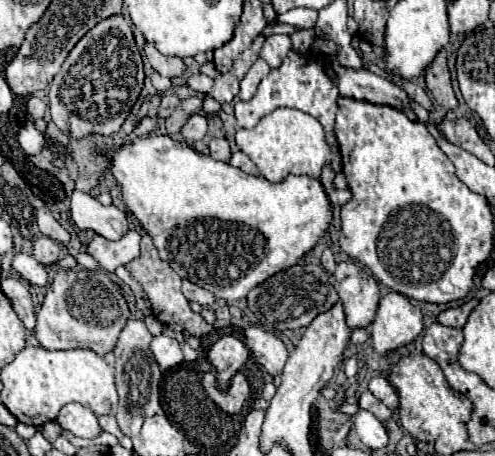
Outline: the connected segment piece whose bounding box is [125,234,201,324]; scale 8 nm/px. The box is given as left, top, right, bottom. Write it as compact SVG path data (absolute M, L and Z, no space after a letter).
M145 234L141 238L141 256L135 258L135 260L131 260L125 268L131 272L131 276L147 292L149 302L151 302L151 308L153 308L153 314L155 314L157 320L161 320L163 324L173 324L173 320L201 320L201 316L195 314L189 308L187 298L181 294L181 276L169 266L169 262L165 262L165 260L159 258L157 248L155 248L151 236Z

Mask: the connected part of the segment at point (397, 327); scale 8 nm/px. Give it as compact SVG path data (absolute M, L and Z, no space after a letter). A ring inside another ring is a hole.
M389 292L381 298L377 316L371 322L373 348L387 354L413 342L423 330L423 312L407 296Z

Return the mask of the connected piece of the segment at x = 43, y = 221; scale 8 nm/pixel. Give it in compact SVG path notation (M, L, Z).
M39 208L35 210L35 218L37 218L37 226L41 230L43 236L49 236L61 244L65 244L69 240L67 230L53 218L53 214L49 212L49 208Z

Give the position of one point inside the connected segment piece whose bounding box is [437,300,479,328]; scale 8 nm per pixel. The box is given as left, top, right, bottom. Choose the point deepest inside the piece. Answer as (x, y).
(456, 317)

